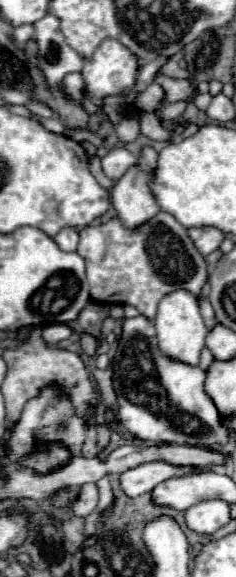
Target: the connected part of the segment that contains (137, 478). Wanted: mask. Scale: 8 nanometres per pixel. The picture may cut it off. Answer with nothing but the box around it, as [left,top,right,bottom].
[119,462,189,498]

